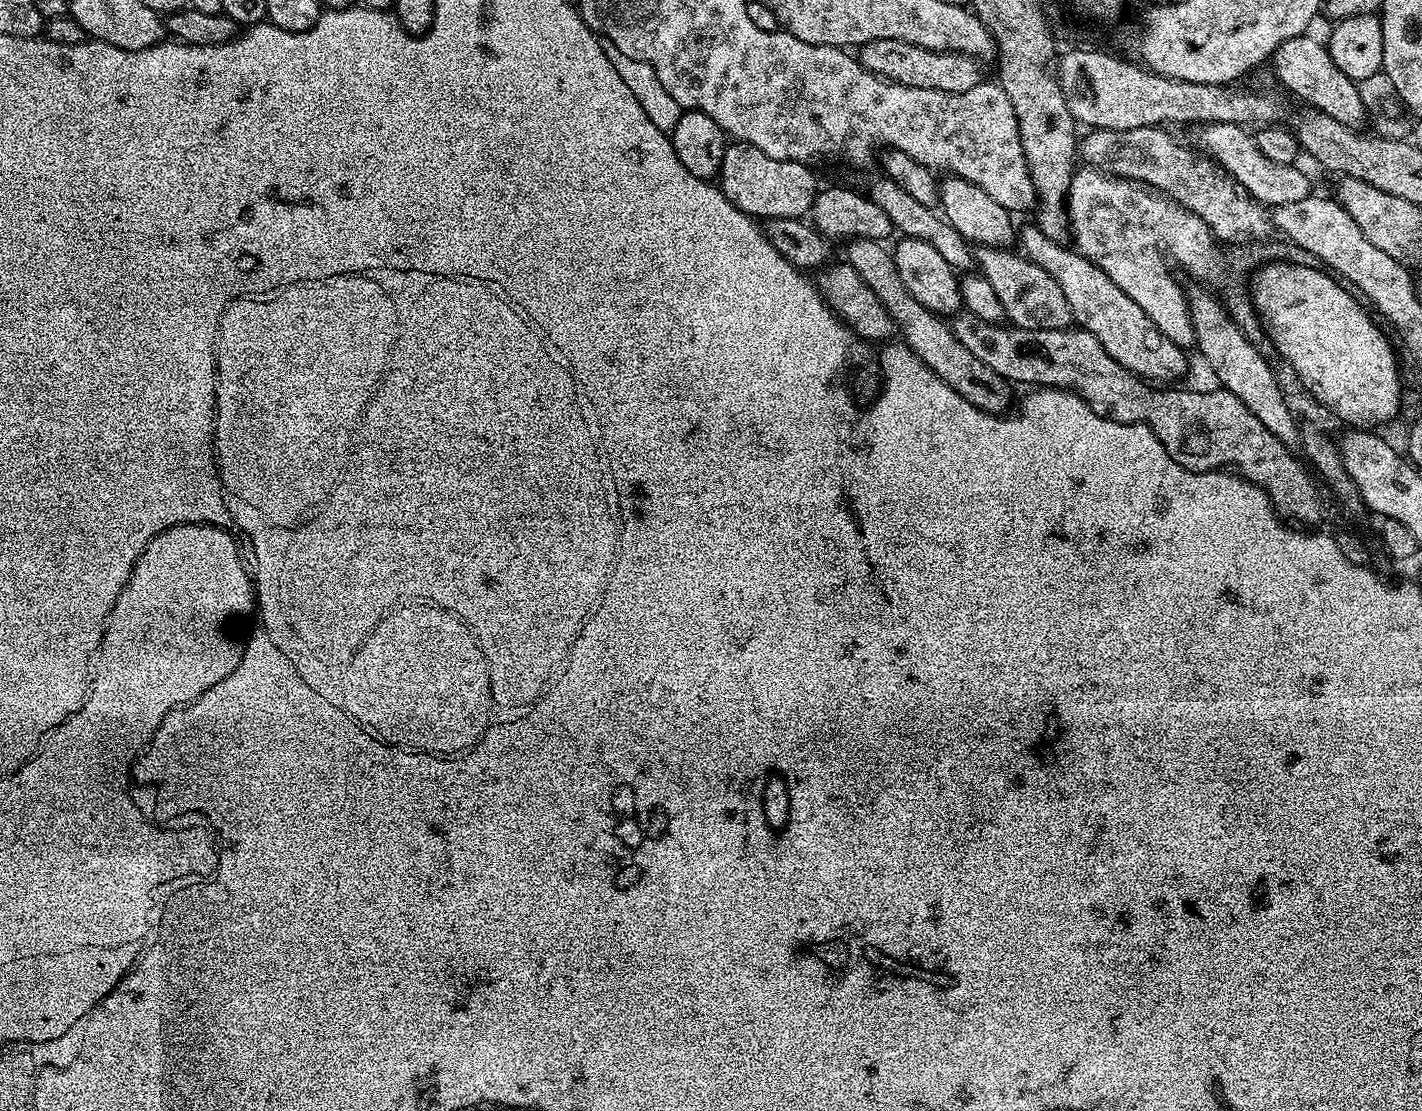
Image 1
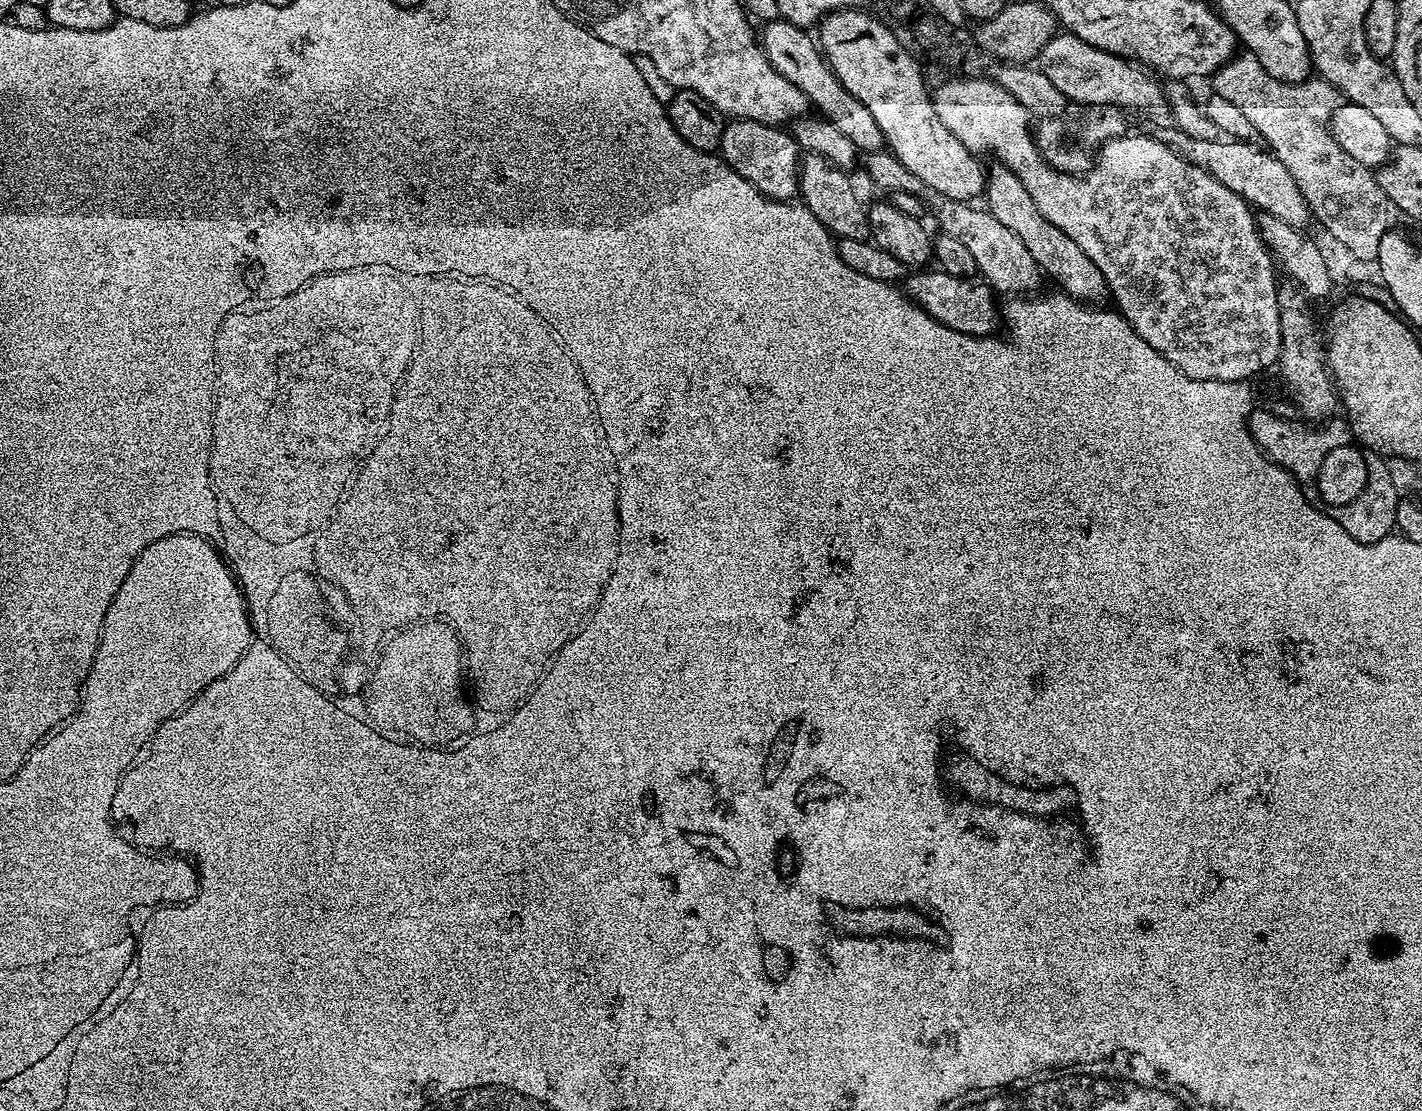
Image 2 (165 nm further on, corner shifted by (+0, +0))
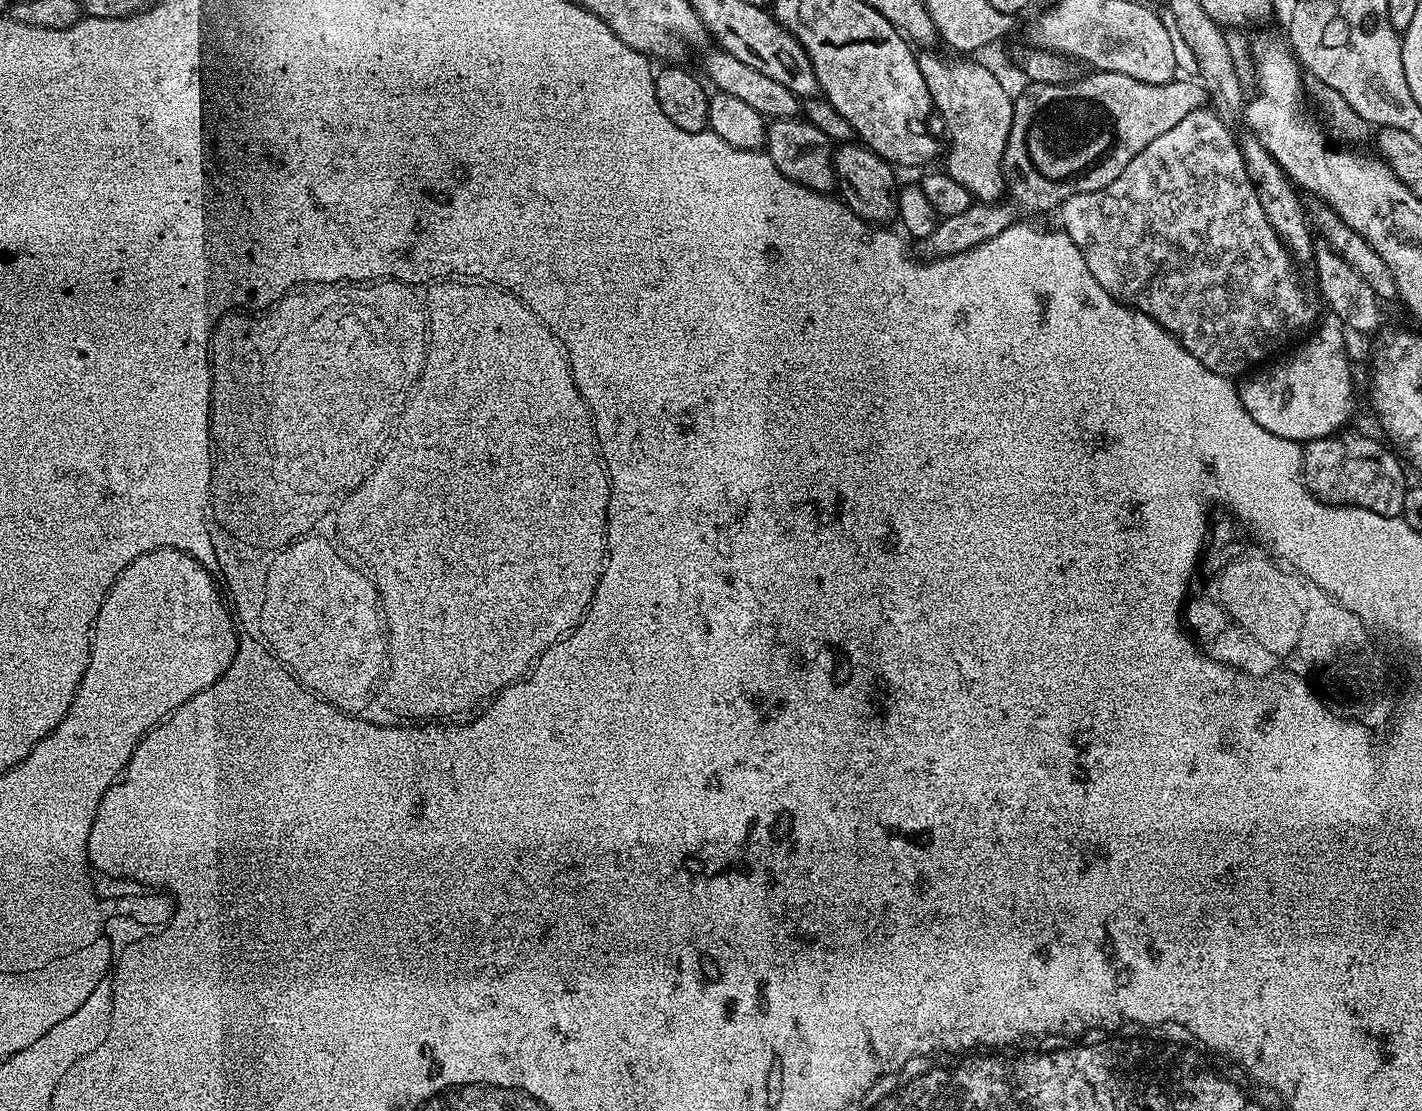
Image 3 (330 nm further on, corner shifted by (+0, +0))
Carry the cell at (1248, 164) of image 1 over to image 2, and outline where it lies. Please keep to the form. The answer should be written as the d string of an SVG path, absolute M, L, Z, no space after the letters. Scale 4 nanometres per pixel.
M1064 30L1052 36L1046 46L1042 46L1038 57L1038 66L1058 90L1073 104L1100 104L1096 106L1107 106L1112 110L1125 110L1124 108L1137 108L1140 112L1156 112L1165 107L1165 89L1161 81L1151 71L1145 70L1139 63L1131 59L1115 56L1113 52L1098 50L1090 46L1090 42L1082 42L1073 32Z

